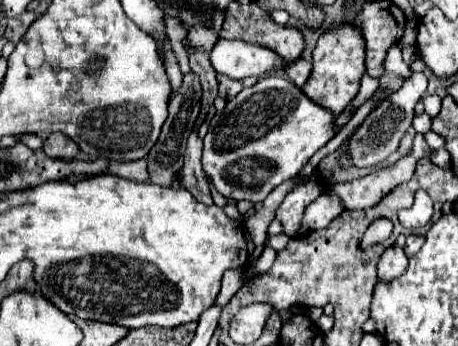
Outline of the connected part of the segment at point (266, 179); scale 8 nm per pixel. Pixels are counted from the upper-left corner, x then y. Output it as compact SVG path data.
M283 76L259 78L255 86L243 88L235 96L235 100L227 102L225 108L211 118L209 132L203 138L203 158L201 158L203 172L215 186L215 190L225 198L231 198L235 202L247 200L251 204L259 204L281 182L295 178L301 172L301 168L309 162L309 158L333 138L333 124L335 116L325 108L315 106L287 78Z

